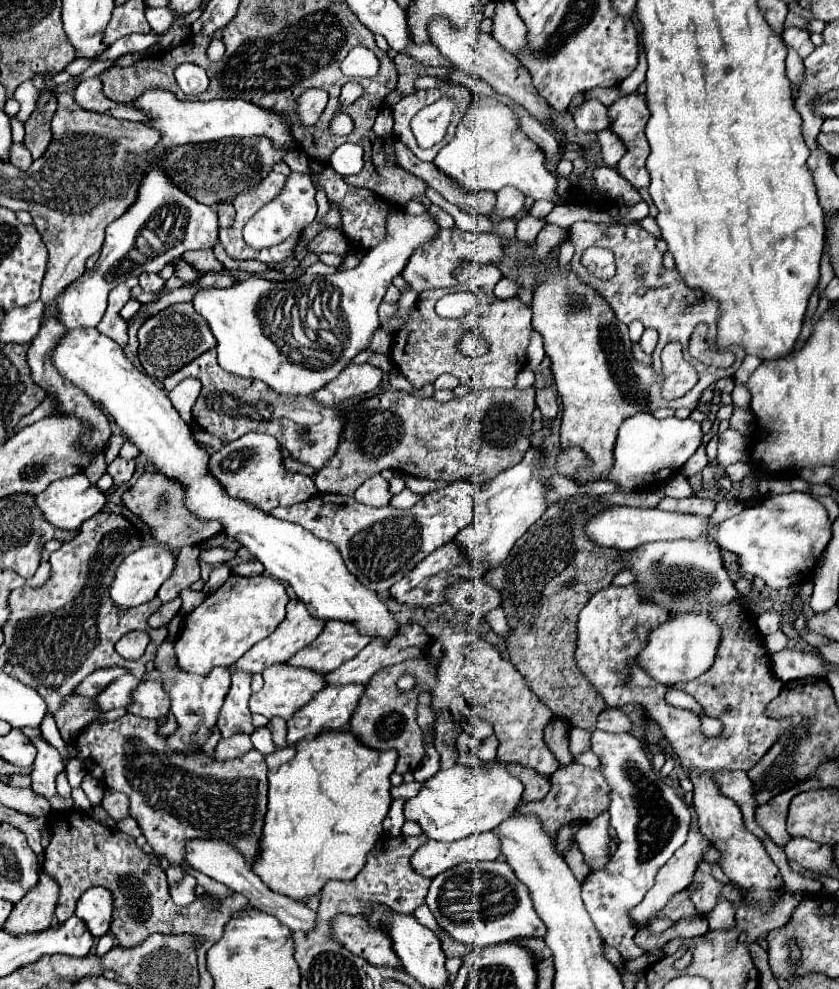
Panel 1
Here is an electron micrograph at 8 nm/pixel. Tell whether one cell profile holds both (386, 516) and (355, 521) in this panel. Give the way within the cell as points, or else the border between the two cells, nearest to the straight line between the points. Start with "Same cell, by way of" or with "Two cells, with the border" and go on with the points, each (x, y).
Same cell, by way of (371, 519)

